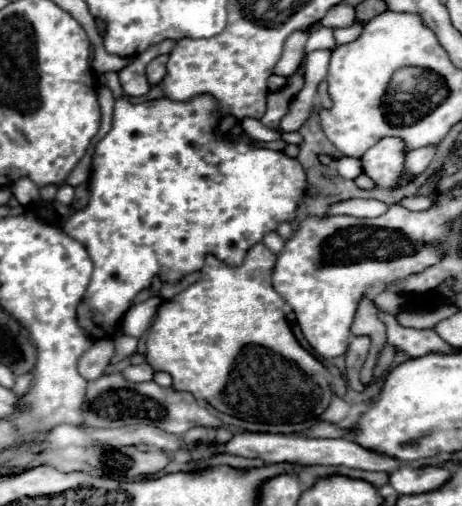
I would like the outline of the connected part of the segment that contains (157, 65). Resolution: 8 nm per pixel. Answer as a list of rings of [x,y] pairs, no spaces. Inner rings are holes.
[[[159,56],[147,64],[147,80],[151,86],[161,82],[161,78],[165,74],[165,64],[167,64],[167,56]]]

